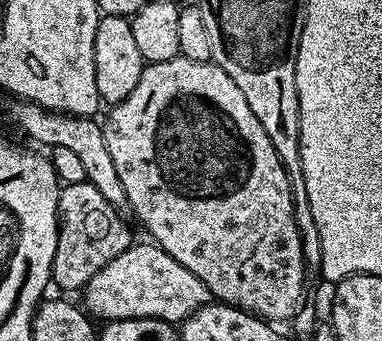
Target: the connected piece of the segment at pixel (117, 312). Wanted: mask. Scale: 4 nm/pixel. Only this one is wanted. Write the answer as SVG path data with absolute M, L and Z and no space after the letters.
M145 241L139 246L138 243L131 244L127 250L120 252L120 256L116 256L116 260L108 260L108 264L104 264L104 268L88 280L80 294L86 301L84 310L87 315L106 322L159 318L171 324L181 324L189 314L211 305L210 289L200 276L188 272L180 260L172 260L172 256L168 256L168 252L161 250L153 241Z

